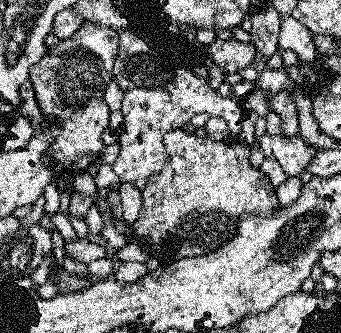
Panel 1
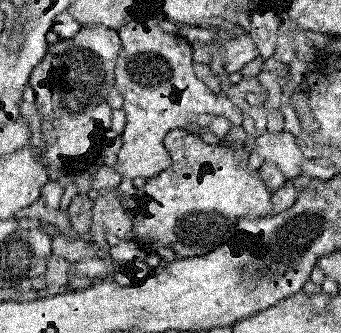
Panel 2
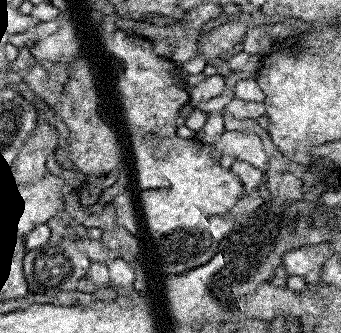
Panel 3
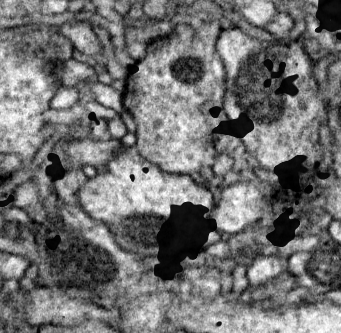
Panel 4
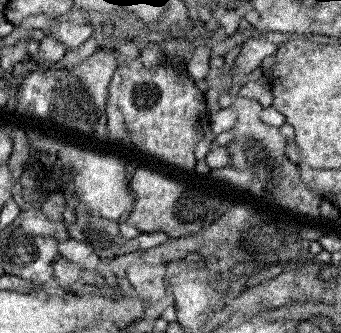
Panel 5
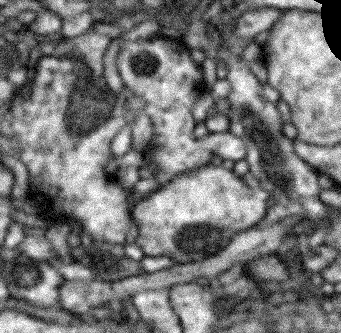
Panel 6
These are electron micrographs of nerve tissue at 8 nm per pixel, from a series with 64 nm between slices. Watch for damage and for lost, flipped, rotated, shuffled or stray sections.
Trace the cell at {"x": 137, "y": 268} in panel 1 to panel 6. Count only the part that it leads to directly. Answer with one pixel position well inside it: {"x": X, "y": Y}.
{"x": 154, "y": 307}

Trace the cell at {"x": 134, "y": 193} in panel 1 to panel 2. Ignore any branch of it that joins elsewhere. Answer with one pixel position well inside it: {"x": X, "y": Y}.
{"x": 126, "y": 187}

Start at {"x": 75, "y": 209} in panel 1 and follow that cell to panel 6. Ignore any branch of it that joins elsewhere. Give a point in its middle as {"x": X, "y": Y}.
{"x": 108, "y": 262}

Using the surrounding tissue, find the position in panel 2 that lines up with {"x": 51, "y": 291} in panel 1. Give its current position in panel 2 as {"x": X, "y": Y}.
{"x": 51, "y": 291}

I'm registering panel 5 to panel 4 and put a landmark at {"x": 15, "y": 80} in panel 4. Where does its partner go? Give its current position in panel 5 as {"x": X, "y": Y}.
{"x": 321, "y": 95}

